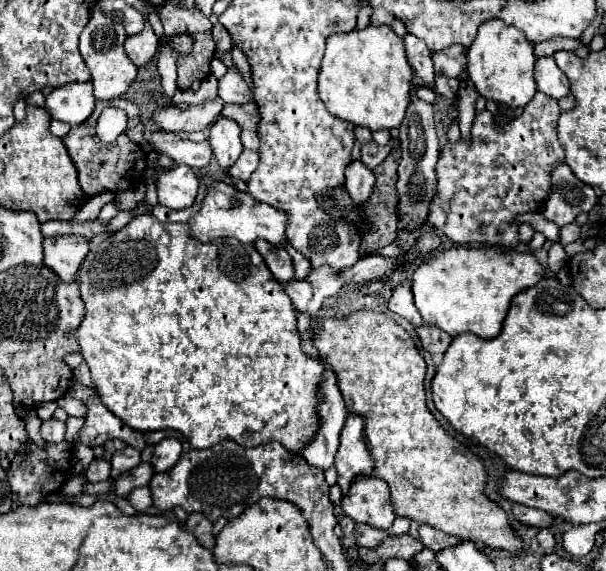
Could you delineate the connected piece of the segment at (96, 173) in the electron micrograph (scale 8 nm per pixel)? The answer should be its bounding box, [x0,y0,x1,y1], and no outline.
[64,100,146,198]

